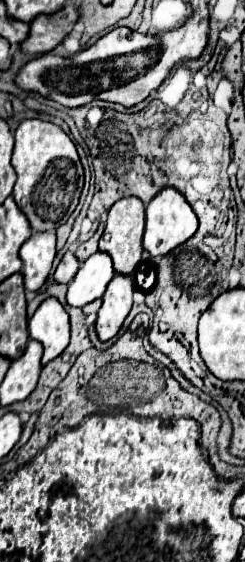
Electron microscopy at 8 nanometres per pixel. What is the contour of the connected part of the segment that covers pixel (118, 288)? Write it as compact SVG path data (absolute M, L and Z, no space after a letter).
M115 274L103 294L103 306L97 312L97 334L101 340L113 338L123 320L127 318L133 304L133 276L131 274Z

